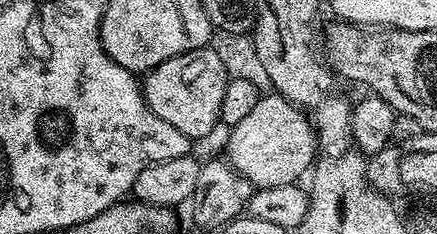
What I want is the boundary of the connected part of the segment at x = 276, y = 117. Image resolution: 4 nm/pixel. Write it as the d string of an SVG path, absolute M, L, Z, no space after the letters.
M276 93L262 94L259 105L255 105L255 109L243 121L239 121L239 125L232 127L228 134L229 144L225 147L226 153L224 152L227 161L243 177L247 177L247 181L251 181L254 188L297 183L300 175L309 167L309 154L312 151L314 154L318 146L308 114L297 104Z

